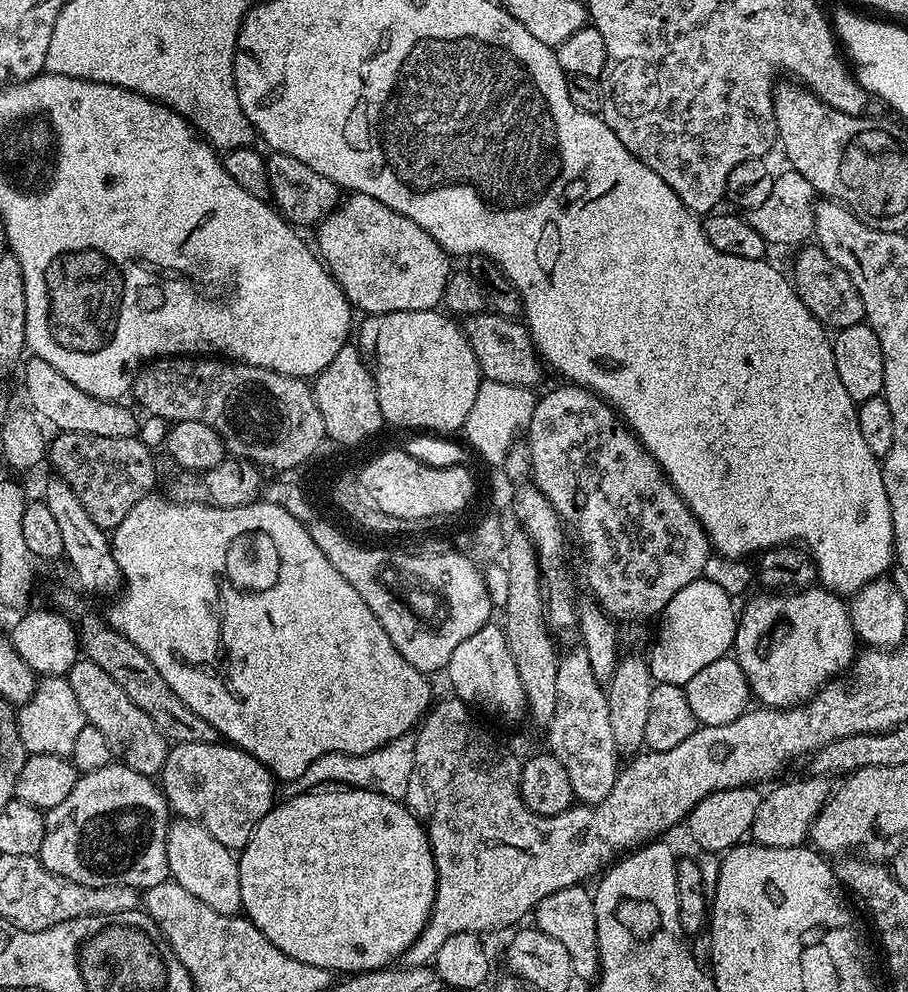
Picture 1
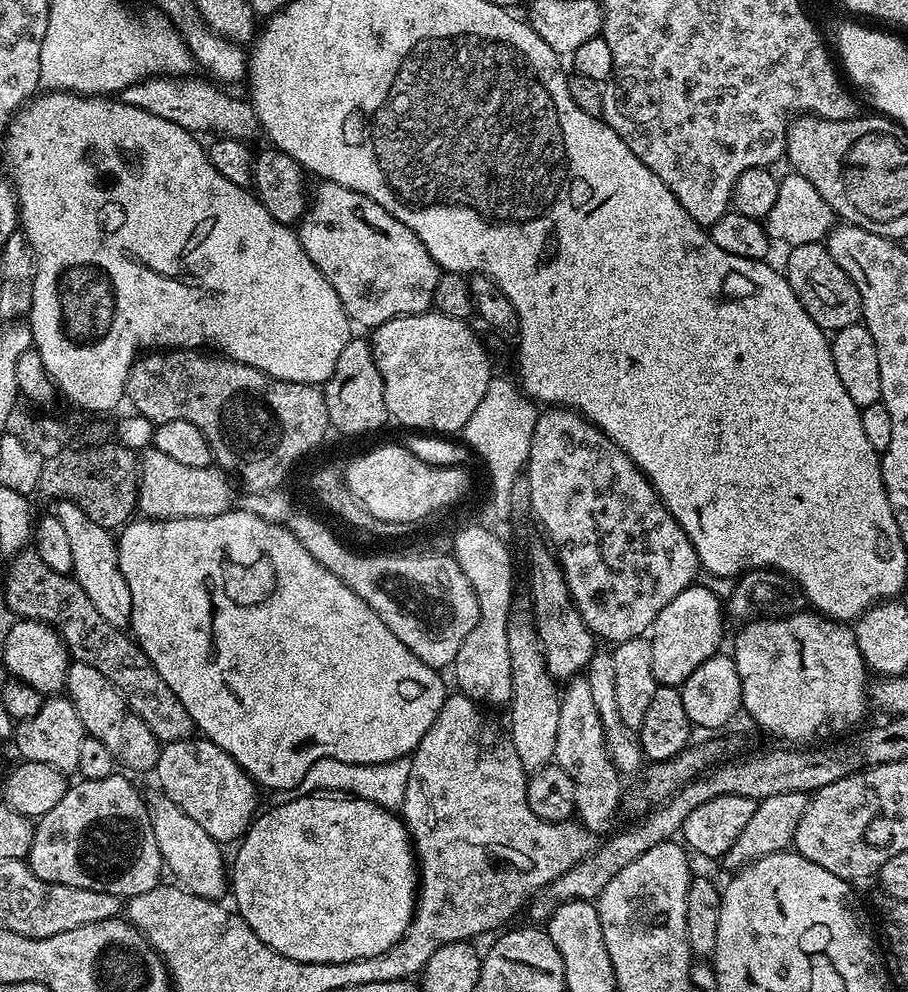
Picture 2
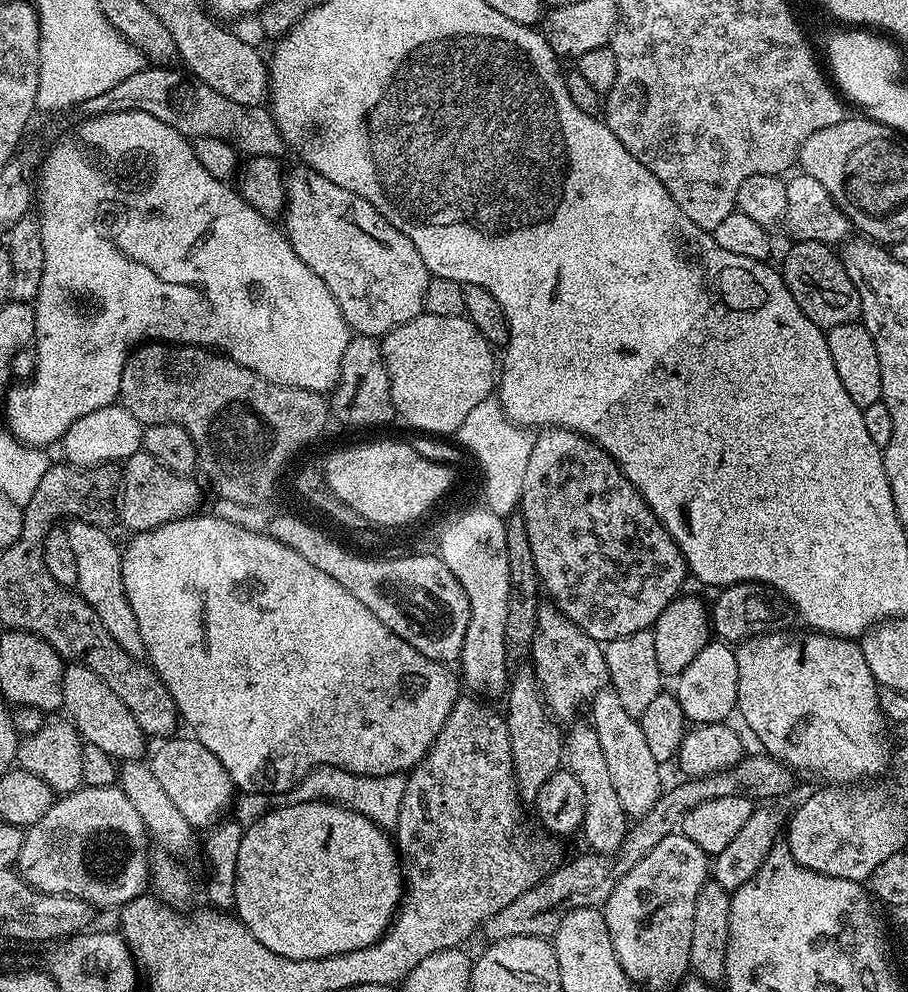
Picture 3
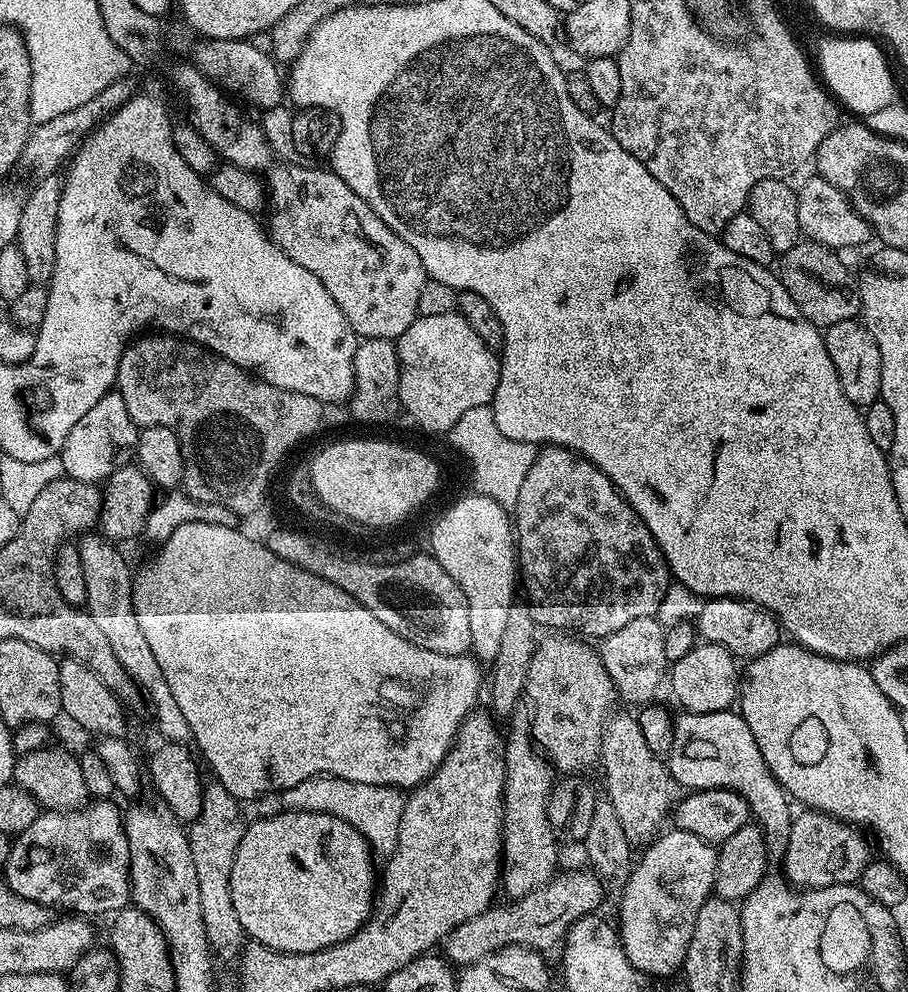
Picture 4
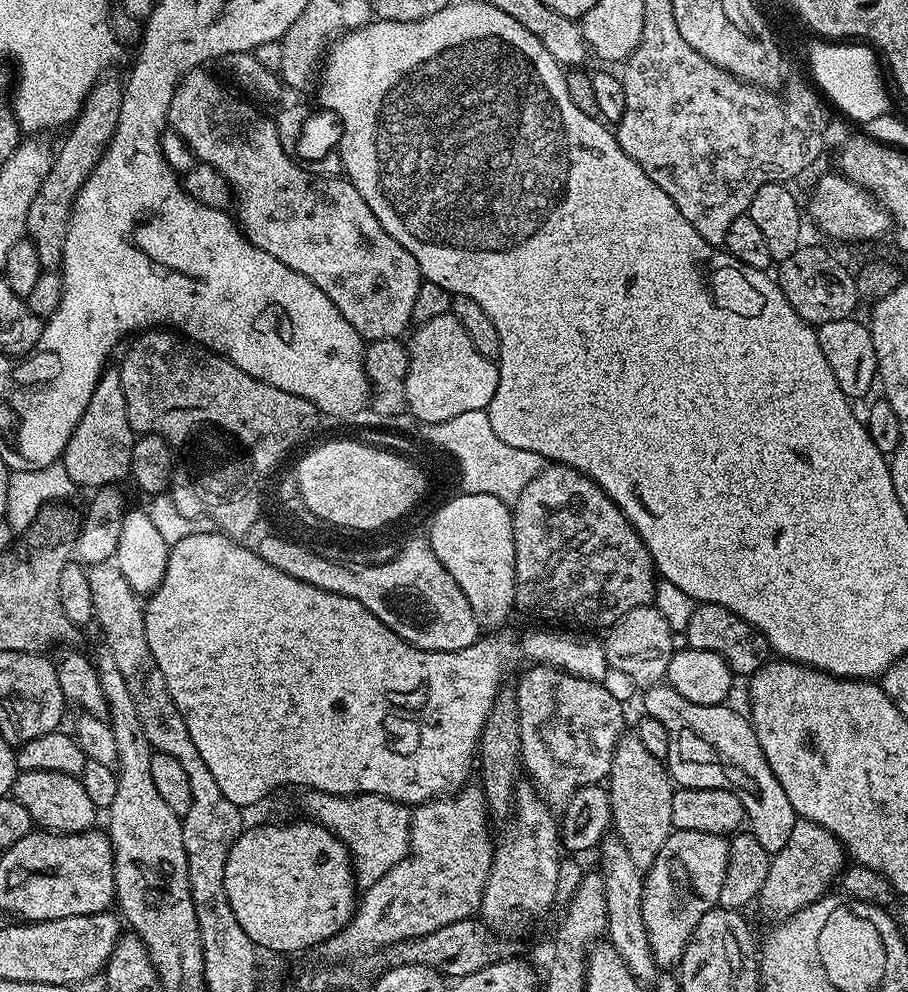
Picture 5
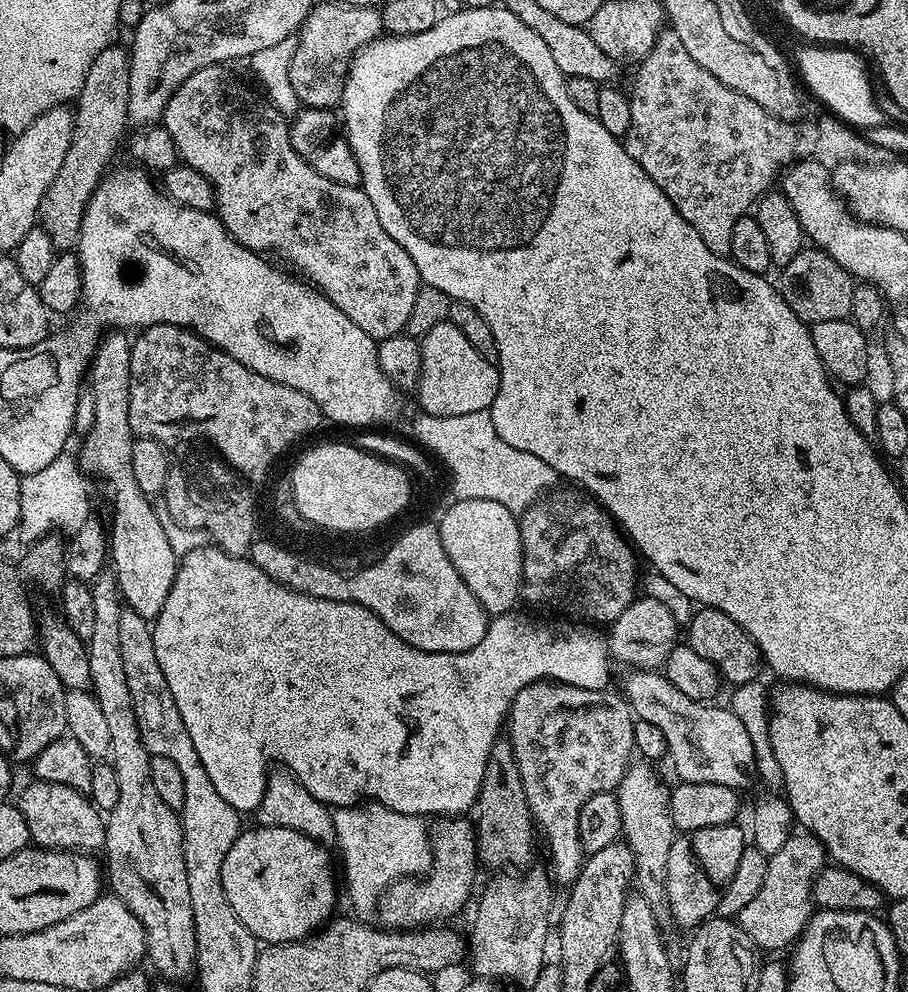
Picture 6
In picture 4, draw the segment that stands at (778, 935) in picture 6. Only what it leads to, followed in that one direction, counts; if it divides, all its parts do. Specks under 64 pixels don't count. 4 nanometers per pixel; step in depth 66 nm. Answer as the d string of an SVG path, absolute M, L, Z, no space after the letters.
M804 810L801 813L790 826L790 840L782 861L782 872L788 883L801 890L856 884L874 856L874 852L868 849L868 840L864 837L867 835L857 825L828 816L825 812Z

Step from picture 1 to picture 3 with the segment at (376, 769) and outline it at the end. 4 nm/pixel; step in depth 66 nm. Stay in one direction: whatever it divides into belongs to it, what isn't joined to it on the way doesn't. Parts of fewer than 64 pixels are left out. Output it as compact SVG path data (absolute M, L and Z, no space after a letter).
M324 764L312 771L305 780L297 782L290 791L271 793L267 797L267 807L273 809L298 806L311 800L326 800L362 814L382 829L392 830L398 822L398 810L402 810L402 794L406 794L406 779L399 772L385 776L359 776L338 766Z

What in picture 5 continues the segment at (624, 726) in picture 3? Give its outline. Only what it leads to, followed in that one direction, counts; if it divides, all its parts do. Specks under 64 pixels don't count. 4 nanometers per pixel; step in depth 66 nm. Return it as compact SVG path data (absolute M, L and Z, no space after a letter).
M635 734L621 736L614 750L614 762L606 781L610 806L612 807L612 828L622 846L630 850L634 866L641 870L651 868L658 858L666 838L674 831L670 818L670 802L674 791L672 777L665 767L665 761L654 758Z

